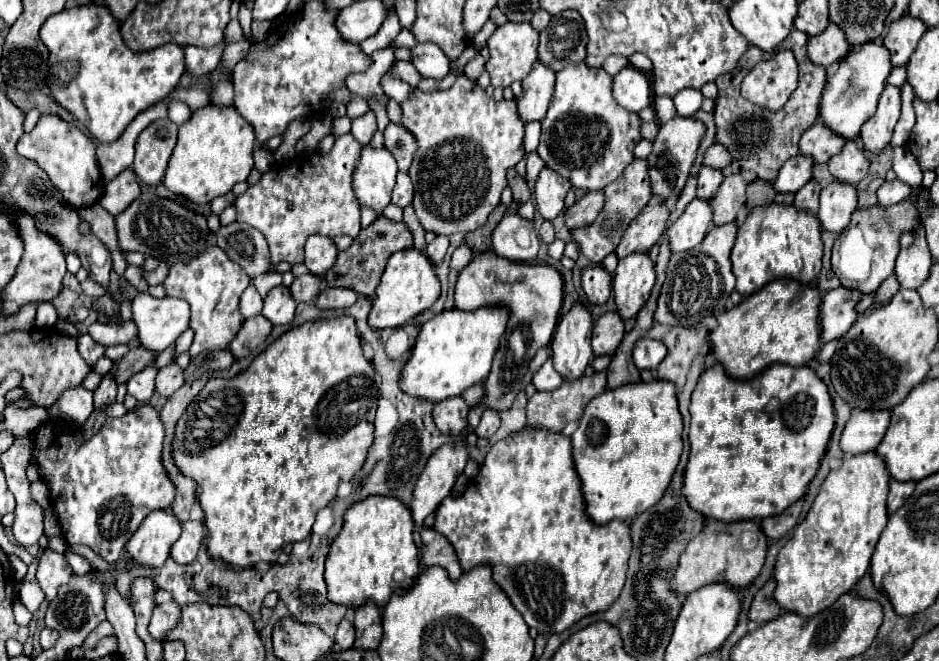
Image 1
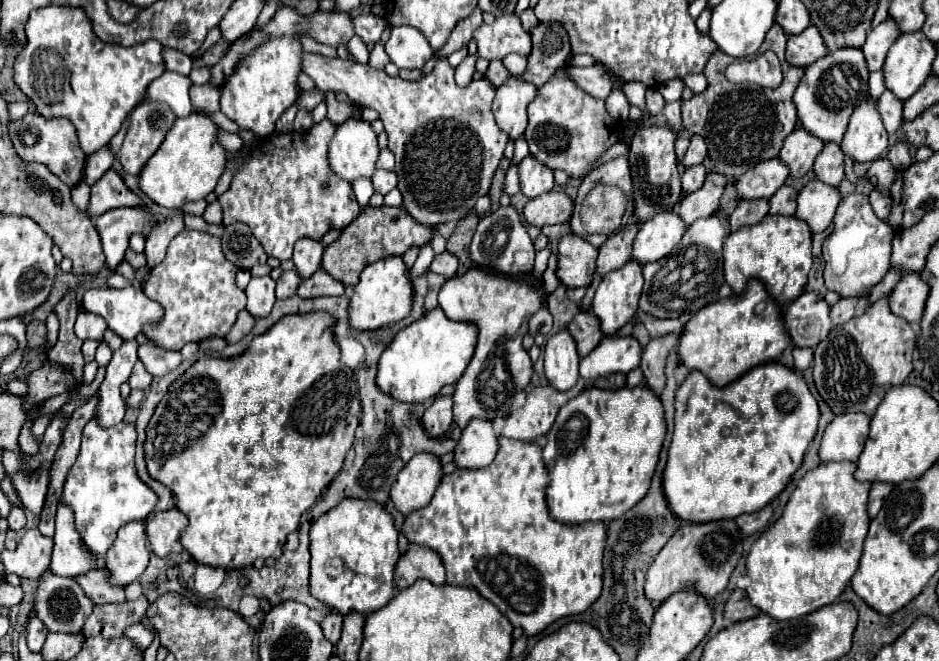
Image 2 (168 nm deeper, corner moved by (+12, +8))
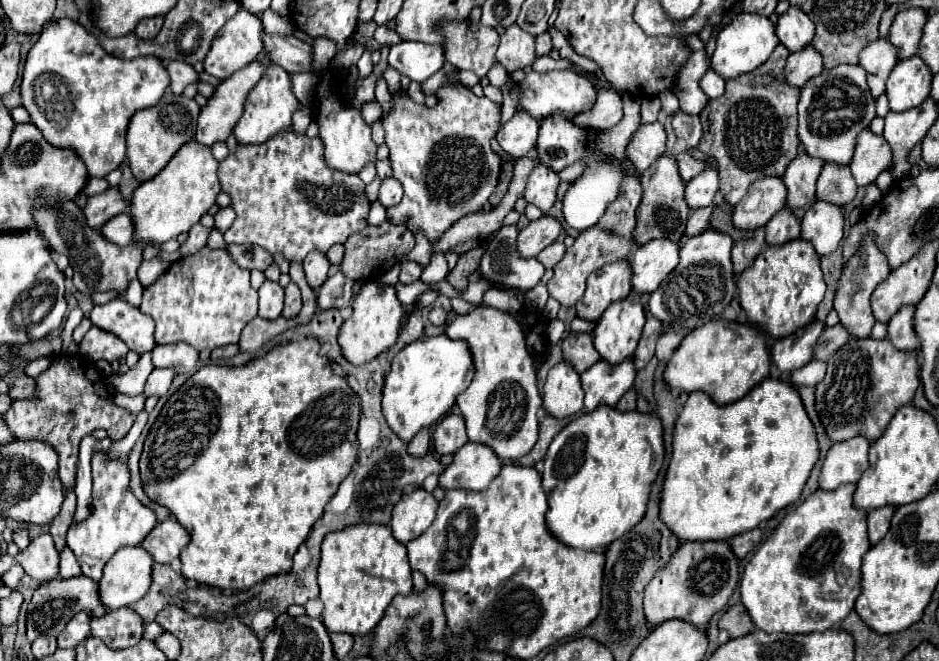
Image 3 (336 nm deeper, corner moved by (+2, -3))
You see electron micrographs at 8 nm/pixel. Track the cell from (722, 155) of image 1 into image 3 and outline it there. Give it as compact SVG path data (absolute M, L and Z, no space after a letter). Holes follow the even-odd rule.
M677 154L677 164L679 164L679 172L681 172L681 178L685 182L689 182L691 178L695 178L697 174L703 172L703 168L707 168L707 160L697 160L693 158L691 154Z

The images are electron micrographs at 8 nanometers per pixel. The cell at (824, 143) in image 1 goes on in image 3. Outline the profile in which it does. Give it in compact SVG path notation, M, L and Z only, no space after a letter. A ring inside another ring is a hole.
M803 152L789 164L783 182L789 190L787 204L791 208L799 208L815 202L815 190L817 190L815 184L823 164L825 164L823 160L813 160L813 156L805 156Z

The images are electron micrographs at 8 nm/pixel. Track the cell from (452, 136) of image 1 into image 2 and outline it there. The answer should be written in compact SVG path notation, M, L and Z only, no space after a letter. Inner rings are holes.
M303 51L301 61L303 73L307 73L321 91L345 91L349 99L359 107L371 107L379 111L379 119L389 135L389 149L395 155L395 173L399 177L399 189L403 193L405 209L423 225L443 225L457 223L469 215L481 195L491 187L491 177L503 157L505 143L509 137L497 129L491 103L495 89L487 79L473 81L469 87L459 87L453 79L455 69L447 59L439 59L435 69L421 77L419 81L403 81L401 77L389 77L383 69L373 69L369 65L359 65L341 57L323 57L317 53Z

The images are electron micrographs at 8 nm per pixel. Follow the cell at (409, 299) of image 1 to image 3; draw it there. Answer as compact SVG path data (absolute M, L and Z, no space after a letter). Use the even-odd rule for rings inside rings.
M379 282L365 284L353 300L351 318L347 318L339 330L339 346L343 350L343 356L353 364L365 364L373 356L379 356L383 350L391 348L397 342L403 316L405 310L397 298L395 286L385 286Z

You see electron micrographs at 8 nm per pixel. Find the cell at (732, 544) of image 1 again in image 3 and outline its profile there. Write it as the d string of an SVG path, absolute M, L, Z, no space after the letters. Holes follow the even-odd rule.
M683 542L671 556L669 564L659 568L649 586L645 588L645 616L649 626L657 626L665 620L679 618L707 628L713 614L723 610L739 582L739 560L733 556L729 542Z

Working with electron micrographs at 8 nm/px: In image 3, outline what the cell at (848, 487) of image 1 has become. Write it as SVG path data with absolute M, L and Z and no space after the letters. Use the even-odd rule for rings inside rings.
M843 484L829 492L821 488L815 490L803 504L783 518L745 566L741 578L741 602L759 630L787 634L825 632L829 628L837 628L853 610L855 600L861 594L861 560L871 548L867 538L867 512L853 506L853 494L853 484Z

